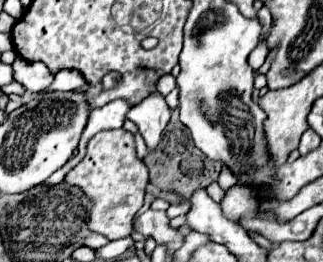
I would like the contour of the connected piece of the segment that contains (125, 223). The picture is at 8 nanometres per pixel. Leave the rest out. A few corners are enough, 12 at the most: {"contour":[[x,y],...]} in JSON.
{"contour":[[126,129],[96,133],[64,181],[90,231],[132,235],[148,169]]}

